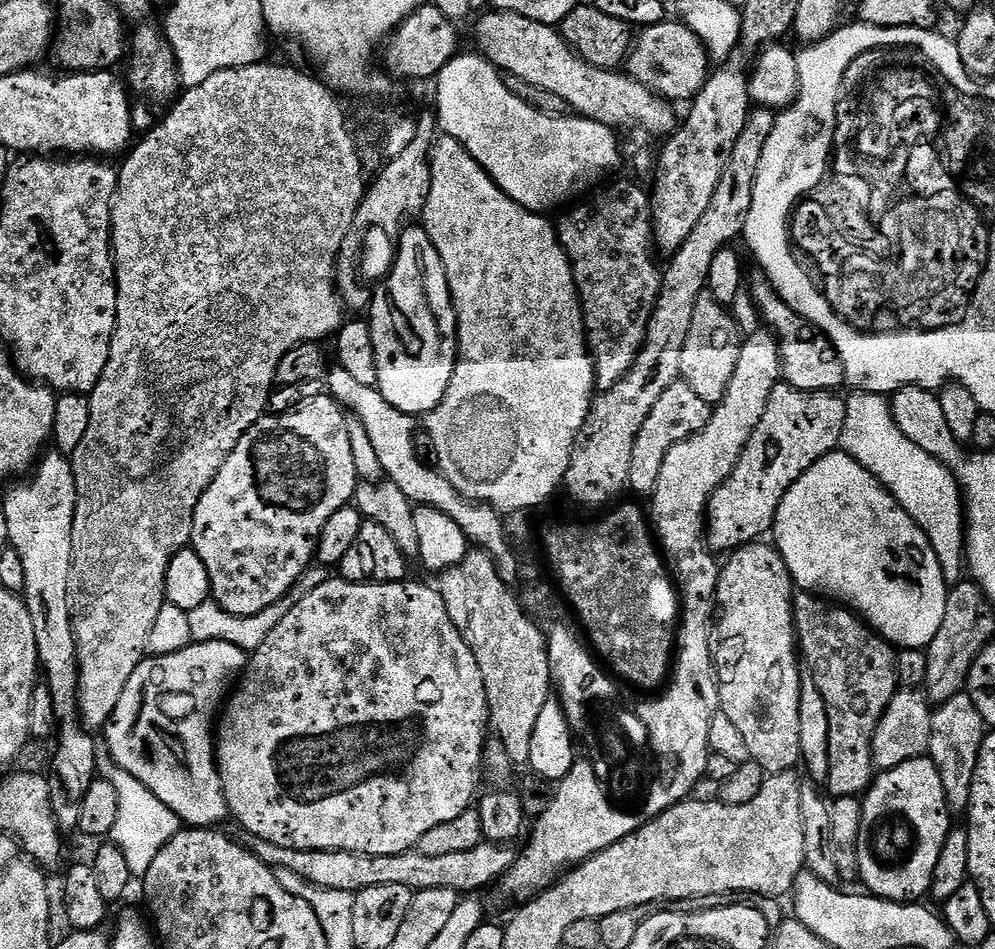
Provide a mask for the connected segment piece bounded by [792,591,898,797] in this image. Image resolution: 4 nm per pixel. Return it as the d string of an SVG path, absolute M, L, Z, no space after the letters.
M797 591L792 611L803 663L807 671L812 673L818 690L822 690L822 699L826 701L826 715L830 718L827 791L832 791L833 797L859 797L872 787L872 739L886 706L890 706L898 690L897 649L877 636L855 612L835 603L825 602L819 595L811 592Z

